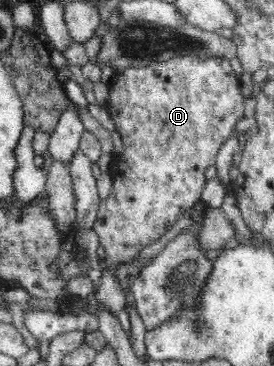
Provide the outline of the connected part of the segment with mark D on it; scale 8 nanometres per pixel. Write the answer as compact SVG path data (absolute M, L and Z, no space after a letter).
M177 57L169 59L165 62L155 62L151 65L146 65L145 67L131 66L126 67L123 71L119 71L114 83L110 85L109 89L109 99L107 104L107 110L110 113L115 125L116 130L120 133L122 137L122 142L124 146L124 151L122 154L114 156L113 164L110 166L110 174L113 176L112 191L107 198L102 198L100 207L98 209L98 214L94 223L94 230L99 237L99 243L101 245L101 252L104 254L105 262L107 262L107 267L103 271L100 277L99 287L97 295L91 299L89 308L92 315L97 316L97 309L99 307L104 307L109 313L116 315L122 309L125 308L126 293L122 291L123 283L116 278L114 275L114 269L119 264L129 264L133 259L135 259L140 251L151 245L154 241L157 241L161 236L167 233L178 220L178 217L187 210L193 208L197 201L200 201L201 193L205 187L205 170L207 167L215 164L217 155L223 147L225 141L229 139L231 133L233 132L233 127L239 119L243 118L243 105L245 105L245 97L241 93L241 85L239 77L231 68L229 60L223 57L214 57L207 60L200 59L198 57Z

